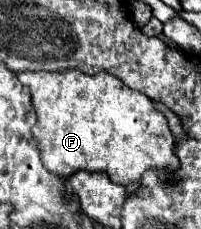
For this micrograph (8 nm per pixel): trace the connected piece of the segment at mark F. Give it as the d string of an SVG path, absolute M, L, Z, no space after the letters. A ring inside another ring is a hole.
M79 70L65 72L21 72L19 80L31 88L33 108L37 112L37 128L33 130L43 152L43 164L57 176L69 178L79 170L87 172L105 172L109 178L121 186L141 182L141 176L147 170L165 170L167 180L173 178L179 162L175 156L175 140L167 126L167 118L153 106L153 102L125 86L119 78L111 74L85 76Z

